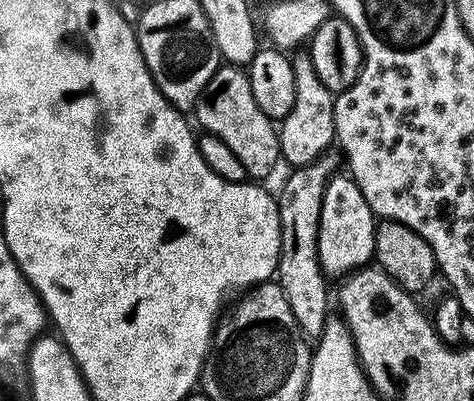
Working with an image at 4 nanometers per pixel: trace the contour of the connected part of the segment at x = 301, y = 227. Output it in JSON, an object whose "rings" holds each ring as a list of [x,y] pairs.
{"rings":[[[333,154],[321,156],[307,166],[293,168],[281,188],[281,193],[276,193],[275,196],[281,227],[275,280],[281,285],[287,302],[291,302],[291,314],[295,314],[295,322],[307,338],[320,336],[321,331],[325,329],[325,321],[331,316],[329,312],[331,292],[325,289],[327,277],[321,271],[316,238],[319,234],[319,214],[323,194],[327,190],[329,179],[337,171],[337,160]]]}

